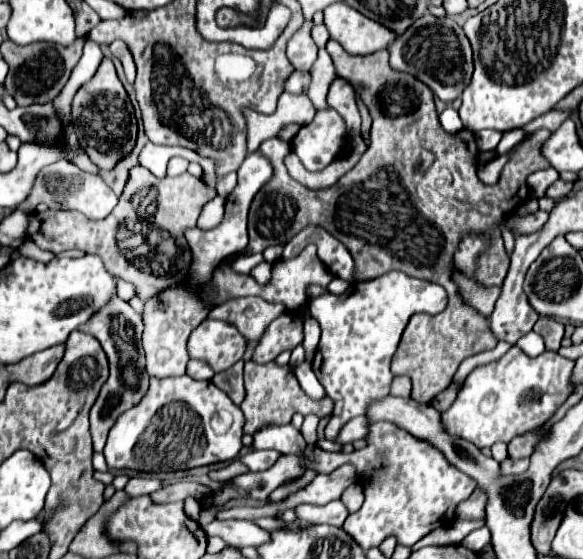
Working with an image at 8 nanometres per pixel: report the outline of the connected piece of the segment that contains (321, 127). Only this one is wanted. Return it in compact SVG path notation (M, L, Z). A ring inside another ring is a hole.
M324 108L318 110L314 120L302 126L292 140L292 150L308 170L322 170L334 162L346 144L346 124L342 116Z

